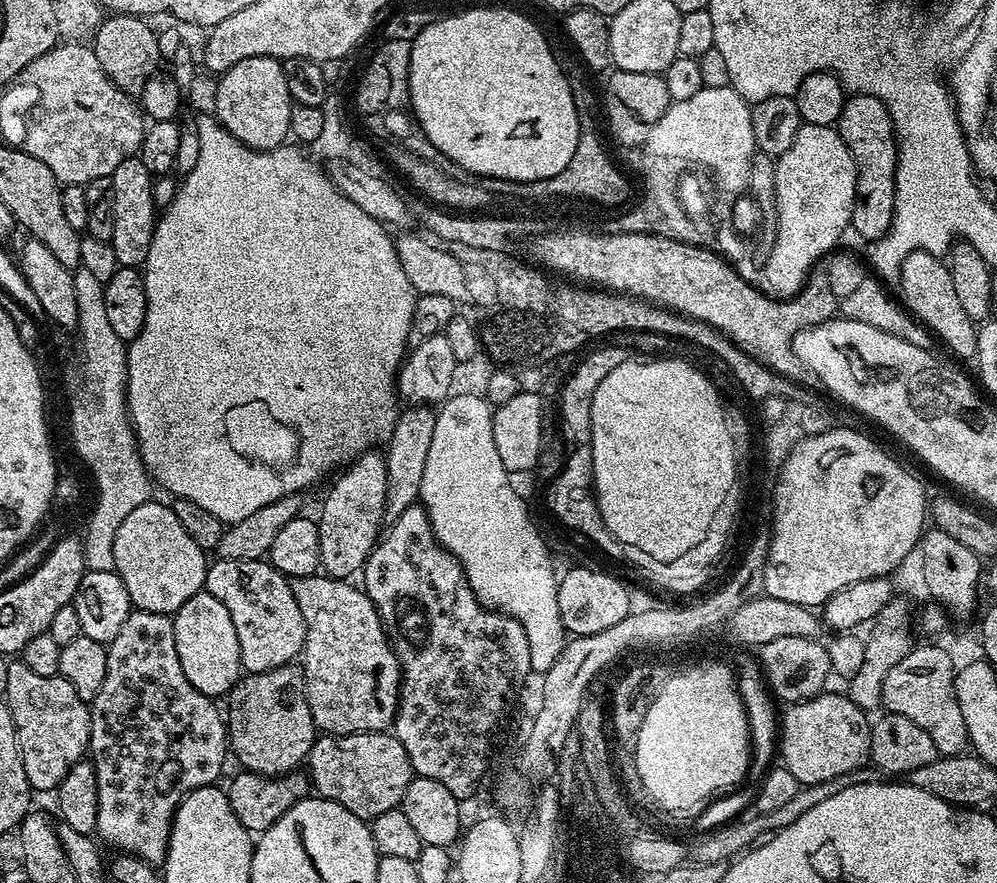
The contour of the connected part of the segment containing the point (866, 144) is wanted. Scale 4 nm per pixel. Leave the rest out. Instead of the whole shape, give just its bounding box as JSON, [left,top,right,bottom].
[834,95,896,242]

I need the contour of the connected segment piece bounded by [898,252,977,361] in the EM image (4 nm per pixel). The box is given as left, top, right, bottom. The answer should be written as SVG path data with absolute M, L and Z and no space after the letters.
M929 252L906 254L900 267L899 299L908 310L942 345L962 359L971 361L976 354L977 325L962 310L953 287L953 279L947 263Z

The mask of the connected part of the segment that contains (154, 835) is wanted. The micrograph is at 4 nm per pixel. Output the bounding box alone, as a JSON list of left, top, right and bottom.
[87,610,229,866]

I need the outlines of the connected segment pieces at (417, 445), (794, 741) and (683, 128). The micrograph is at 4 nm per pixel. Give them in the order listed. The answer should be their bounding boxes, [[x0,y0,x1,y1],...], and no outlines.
[[383,404,437,527],[778,690,872,786],[646,86,757,198]]

